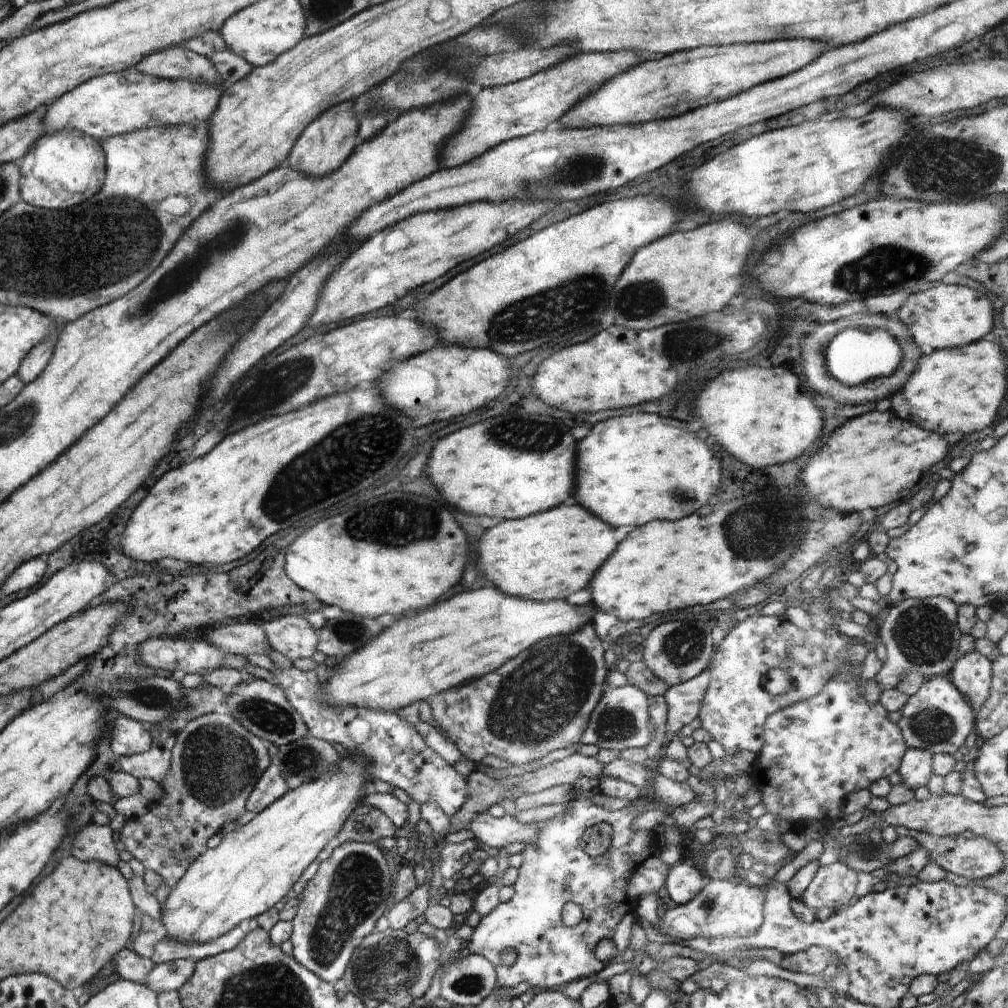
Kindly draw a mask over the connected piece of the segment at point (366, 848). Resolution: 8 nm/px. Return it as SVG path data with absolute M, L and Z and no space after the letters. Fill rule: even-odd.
M348 841L337 846L332 852L331 856L326 860L322 861L322 864L318 867L314 878L305 886L303 890L304 897L298 902L297 911L295 917L291 920L293 924L293 931L289 938L293 944L293 957L301 964L304 968L307 968L312 974L318 976L327 983L334 985L337 980L343 978L345 970L351 961L352 953L356 950L357 946L361 945L361 942L374 930L376 921L382 915L384 916L386 910L393 904L392 902L393 885L390 879L390 871L388 870L388 864L386 858L382 855L382 849L376 845L376 843L361 843Z

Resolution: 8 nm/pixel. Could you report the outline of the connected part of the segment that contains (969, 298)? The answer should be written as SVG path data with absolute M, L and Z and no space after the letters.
M942 282L928 290L909 294L896 315L908 327L918 346L924 344L933 350L960 348L990 337L994 317L992 302L984 294L972 288Z

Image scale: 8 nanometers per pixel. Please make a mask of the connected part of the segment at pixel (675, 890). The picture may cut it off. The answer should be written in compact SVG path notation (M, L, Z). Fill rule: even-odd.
M688 860L670 866L665 880L670 898L677 905L690 902L705 884L706 880L700 870Z

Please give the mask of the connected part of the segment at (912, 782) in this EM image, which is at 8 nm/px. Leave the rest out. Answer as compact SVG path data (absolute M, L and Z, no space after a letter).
M908 748L897 770L901 782L913 791L926 787L933 773L932 757L928 750Z

